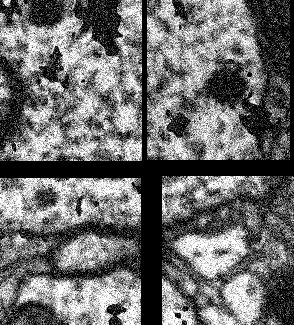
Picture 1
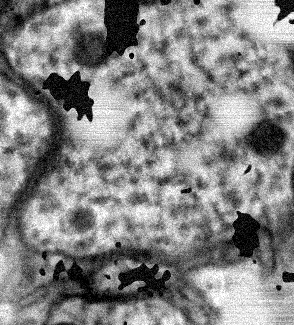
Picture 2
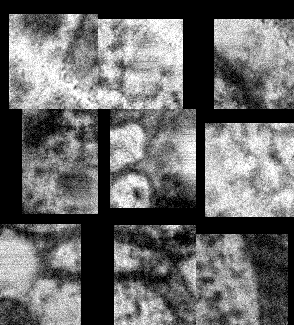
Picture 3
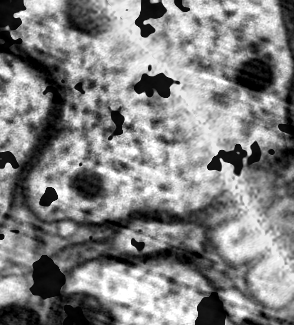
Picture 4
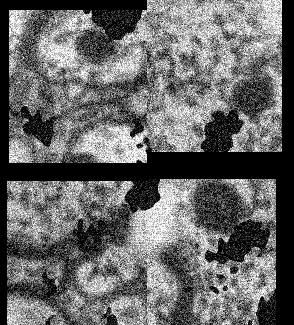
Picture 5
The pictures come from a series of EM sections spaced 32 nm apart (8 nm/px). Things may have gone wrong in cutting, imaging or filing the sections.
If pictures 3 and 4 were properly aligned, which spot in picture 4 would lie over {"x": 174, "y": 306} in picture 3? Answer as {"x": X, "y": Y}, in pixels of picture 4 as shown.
{"x": 209, "y": 277}

